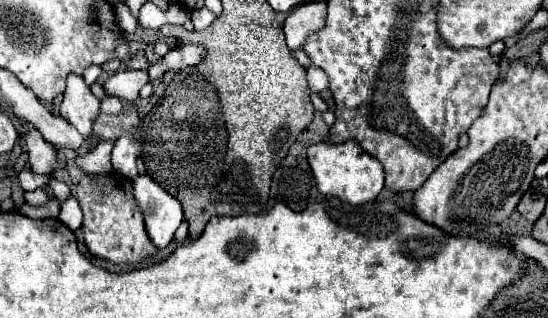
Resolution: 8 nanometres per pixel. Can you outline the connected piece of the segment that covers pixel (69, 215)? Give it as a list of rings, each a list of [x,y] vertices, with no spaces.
[[[71,196],[65,204],[61,204],[59,220],[65,226],[69,226],[71,230],[79,230],[79,226],[81,226],[81,208],[79,208],[79,202],[77,202],[75,196]]]

